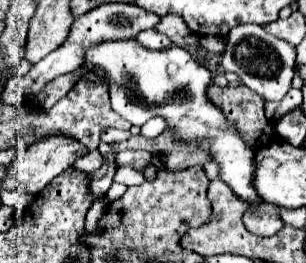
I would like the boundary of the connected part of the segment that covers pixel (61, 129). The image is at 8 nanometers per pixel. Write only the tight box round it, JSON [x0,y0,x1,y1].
[28,79,132,151]

